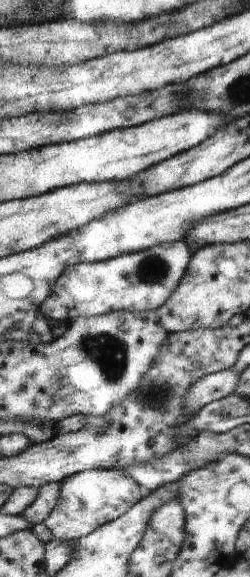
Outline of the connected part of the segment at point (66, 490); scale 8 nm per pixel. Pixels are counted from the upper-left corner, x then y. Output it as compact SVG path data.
M123 469L87 470L61 482L59 504L45 518L44 523L56 540L73 543L85 538L99 526L119 518L147 494L147 490L137 485Z

